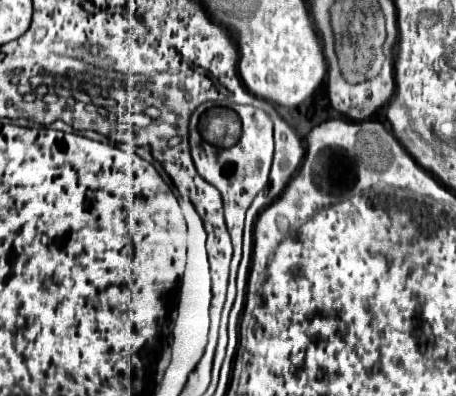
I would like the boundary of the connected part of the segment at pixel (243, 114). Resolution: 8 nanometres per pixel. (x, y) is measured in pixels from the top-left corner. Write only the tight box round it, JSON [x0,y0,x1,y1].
[191,104,273,252]

